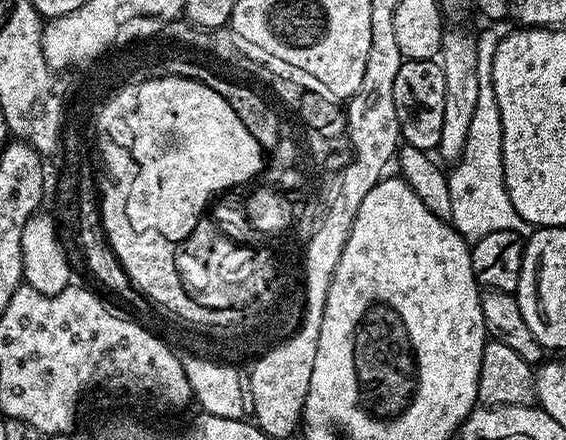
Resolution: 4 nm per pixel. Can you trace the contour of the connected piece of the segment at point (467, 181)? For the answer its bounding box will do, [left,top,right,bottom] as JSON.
[447,83,521,242]

